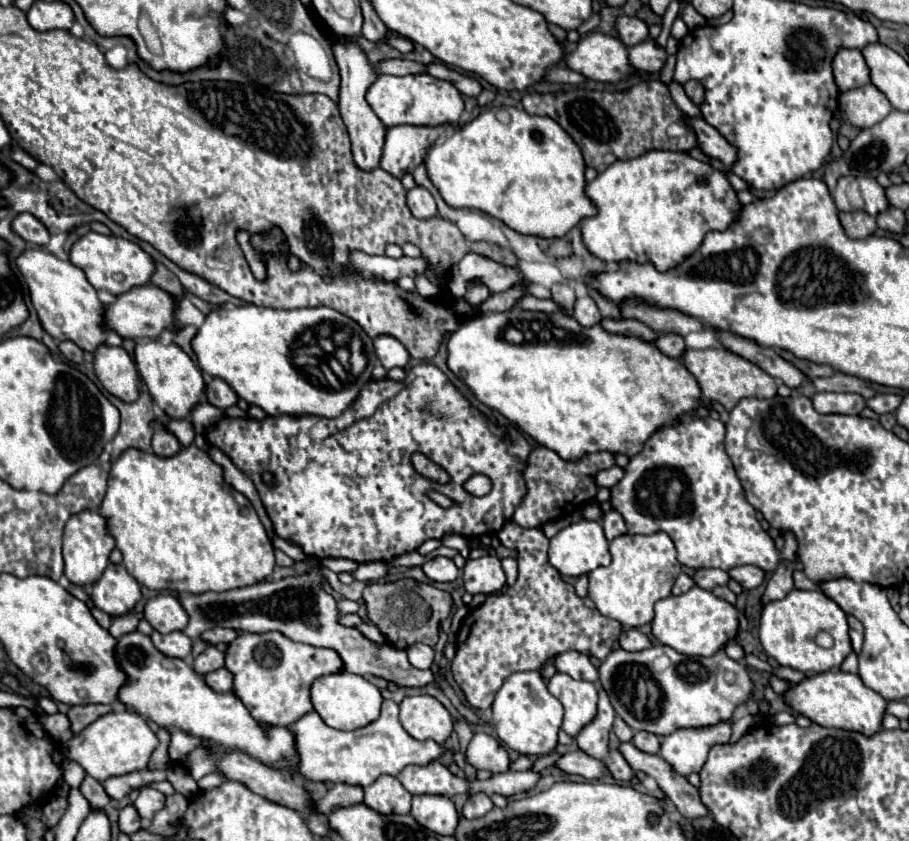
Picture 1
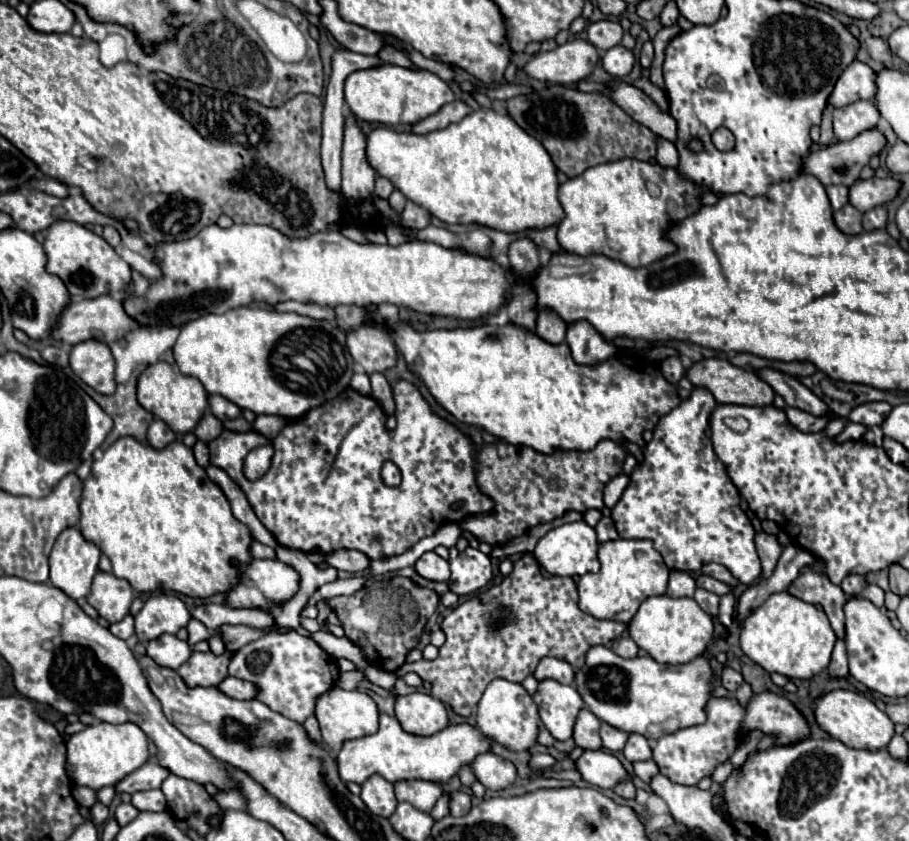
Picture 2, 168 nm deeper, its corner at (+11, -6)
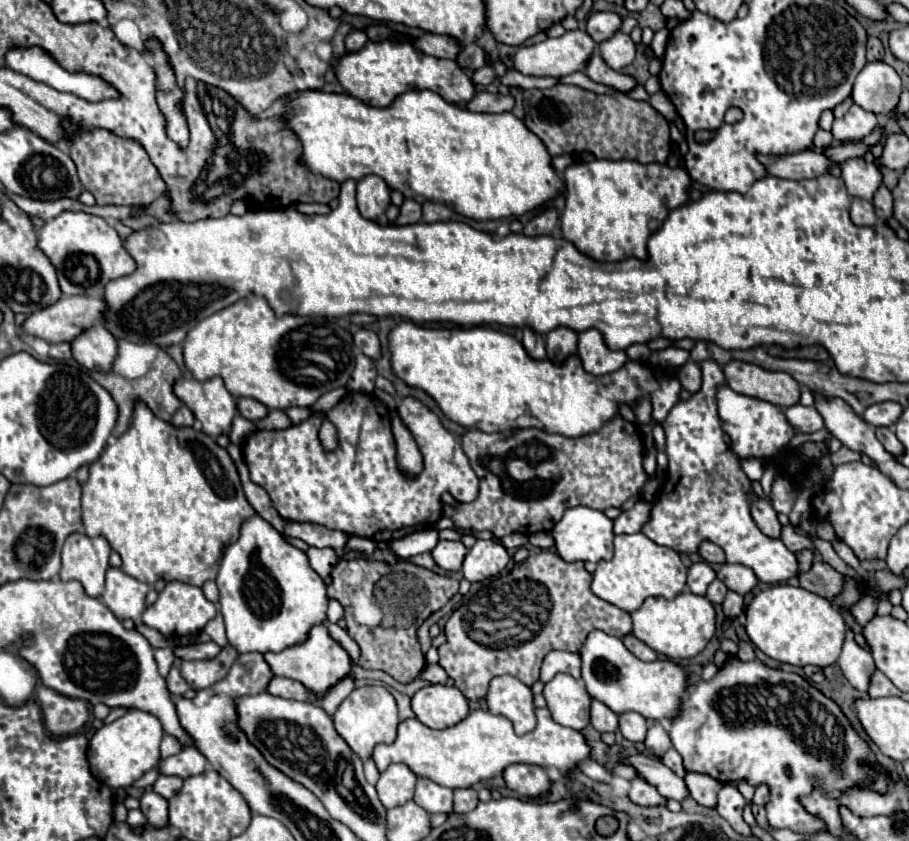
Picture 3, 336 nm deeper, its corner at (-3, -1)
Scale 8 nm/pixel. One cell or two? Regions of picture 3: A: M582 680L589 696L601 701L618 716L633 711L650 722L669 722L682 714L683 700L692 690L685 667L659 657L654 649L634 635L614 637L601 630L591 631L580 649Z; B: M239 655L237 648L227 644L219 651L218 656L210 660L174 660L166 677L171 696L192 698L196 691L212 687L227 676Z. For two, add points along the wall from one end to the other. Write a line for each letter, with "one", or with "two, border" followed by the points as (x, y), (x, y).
A: two, border (622, 638), (622, 642), (641, 660), (653, 660), (659, 657)
B: two, border (181, 661), (179, 663), (180, 675), (196, 690)

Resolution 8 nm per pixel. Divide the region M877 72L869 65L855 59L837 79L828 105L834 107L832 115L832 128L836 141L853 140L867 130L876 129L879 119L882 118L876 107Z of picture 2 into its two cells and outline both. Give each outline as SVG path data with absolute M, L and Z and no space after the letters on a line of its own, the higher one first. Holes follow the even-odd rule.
M855 59L837 79L828 105L843 108L857 101L876 101L877 72L869 65Z
M860 100L843 108L836 108L832 115L832 128L836 141L853 140L867 130L876 129L882 118L874 101Z

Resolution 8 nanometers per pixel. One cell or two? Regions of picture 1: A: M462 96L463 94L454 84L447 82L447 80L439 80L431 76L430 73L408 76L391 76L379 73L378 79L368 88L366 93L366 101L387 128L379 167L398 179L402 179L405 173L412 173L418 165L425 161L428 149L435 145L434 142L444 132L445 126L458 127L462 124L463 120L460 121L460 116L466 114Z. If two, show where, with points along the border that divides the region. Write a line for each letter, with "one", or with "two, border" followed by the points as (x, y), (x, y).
A: two, border (443, 127), (400, 124), (387, 128)

